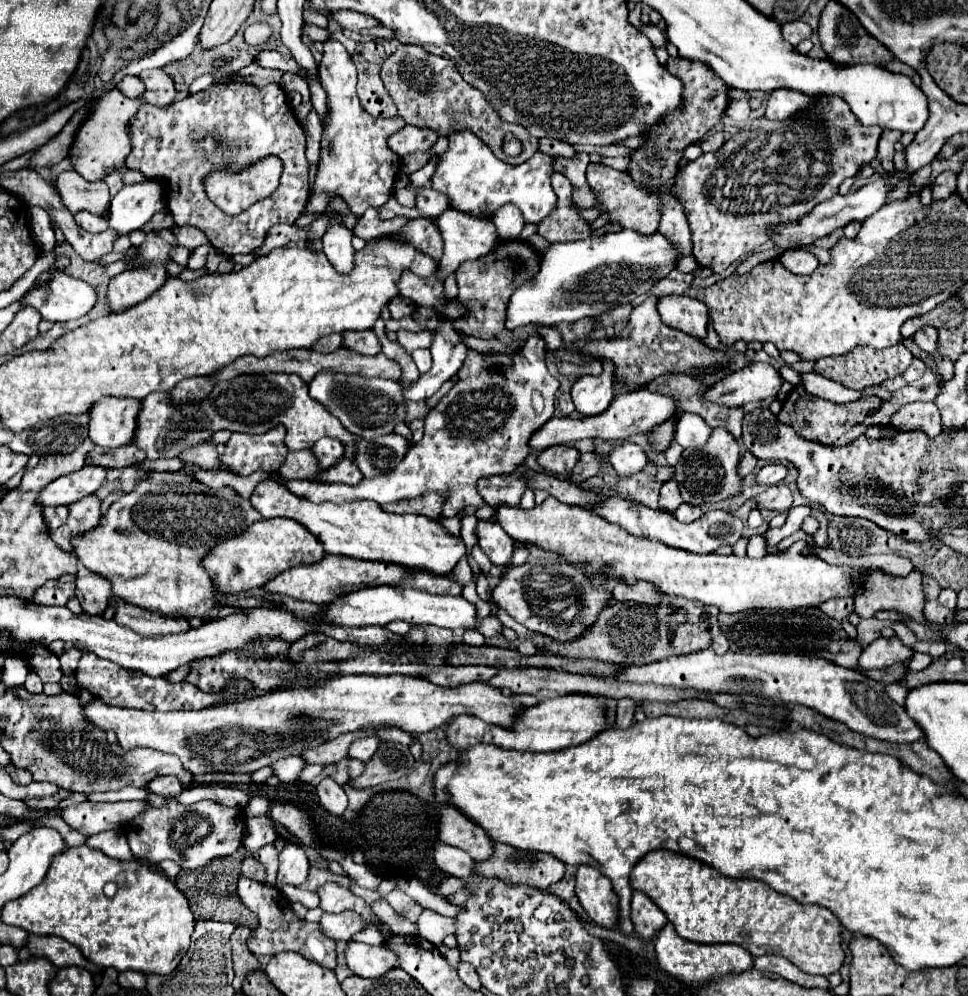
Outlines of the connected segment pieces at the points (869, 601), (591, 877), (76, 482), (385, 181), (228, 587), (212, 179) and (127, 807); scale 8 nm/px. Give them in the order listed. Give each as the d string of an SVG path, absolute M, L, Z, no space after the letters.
M912 570L906 578L882 576L882 574L872 572L862 578L862 590L854 598L854 610L860 618L870 618L878 610L896 610L896 612L924 624L924 616L922 616L924 602L926 602L926 598L924 598L924 590L922 590L922 574L918 570Z
M578 866L576 896L584 912L602 928L616 928L618 924L618 896L608 878L592 866Z
M84 466L84 470L60 476L48 486L44 486L36 498L40 506L66 506L78 498L94 494L106 478L106 470L100 466Z
M326 38L320 62L320 80L326 90L326 106L328 114L324 120L322 150L328 150L328 156L320 156L312 196L306 204L306 214L320 216L328 212L328 204L334 196L340 196L352 212L362 216L366 208L380 208L394 194L394 180L400 168L400 156L388 150L388 134L404 128L404 120L400 116L380 120L372 118L358 100L356 94L356 66L346 52L346 48L332 38Z
M274 518L274 520L260 520L246 528L236 538L228 538L220 542L216 548L212 548L210 554L206 554L200 562L204 570L210 574L214 588L222 594L236 594L242 590L264 586L268 580L272 580L276 574L302 566L302 564L314 564L322 560L324 548L294 520L286 518Z
M272 156L260 160L258 164L246 168L238 174L230 174L222 168L220 172L212 172L206 178L206 192L220 210L224 210L228 214L240 214L248 206L252 206L254 202L266 198L268 194L272 194L272 190L276 190L278 182L280 182L280 172L282 172L282 162L278 158L272 158Z
M136 800L136 802L82 802L70 808L64 808L60 812L62 820L78 830L84 836L92 836L104 830L116 830L120 826L124 826L124 822L130 822L132 818L136 818L136 814L140 814L140 810L148 808L148 804L144 800Z

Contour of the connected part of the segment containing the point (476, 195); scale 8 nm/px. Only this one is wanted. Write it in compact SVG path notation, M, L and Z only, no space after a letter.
M458 130L448 136L448 148L438 156L438 166L430 182L434 190L450 196L450 202L456 210L466 214L488 218L496 212L496 208L512 202L522 210L526 222L538 224L556 206L556 194L550 186L552 160L552 156L536 152L528 162L512 166L500 162L472 130Z

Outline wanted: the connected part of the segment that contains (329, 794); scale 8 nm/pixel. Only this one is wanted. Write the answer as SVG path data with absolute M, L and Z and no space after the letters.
M324 778L320 784L318 784L318 798L320 798L320 804L324 810L328 810L330 814L334 816L342 816L346 806L348 806L348 798L346 798L346 792L342 790L342 786L338 786L332 778Z

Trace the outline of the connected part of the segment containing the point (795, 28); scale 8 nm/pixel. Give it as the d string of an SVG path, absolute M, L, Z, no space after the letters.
M802 20L782 24L782 36L784 36L792 46L798 46L802 40L808 40L810 34L812 34L812 28L810 28L806 22L802 22Z

